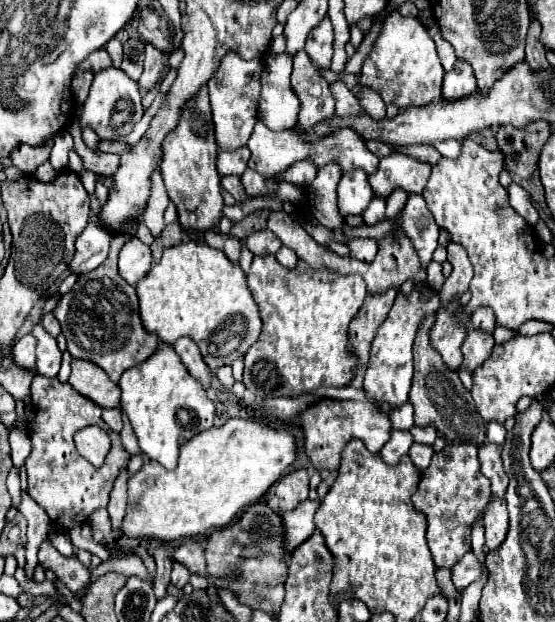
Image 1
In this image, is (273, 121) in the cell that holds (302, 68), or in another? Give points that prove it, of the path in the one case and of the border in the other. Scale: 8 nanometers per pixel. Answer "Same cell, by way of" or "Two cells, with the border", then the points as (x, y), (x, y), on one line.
Two cells, with the border (293, 57), (292, 74), (290, 77), (291, 86), (294, 86), (295, 94), (299, 96), (300, 100), (300, 110), (297, 123)

